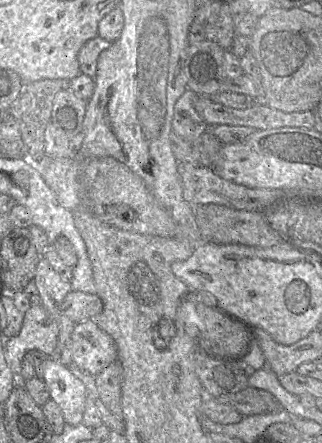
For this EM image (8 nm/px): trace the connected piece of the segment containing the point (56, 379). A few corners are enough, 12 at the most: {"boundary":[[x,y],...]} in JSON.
{"boundary":[[50,357],[43,380],[70,425],[82,424],[87,386]]}

